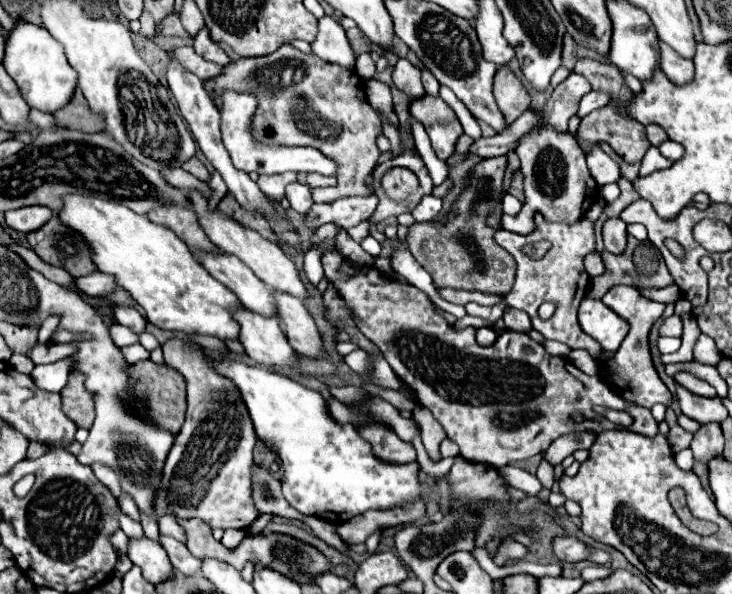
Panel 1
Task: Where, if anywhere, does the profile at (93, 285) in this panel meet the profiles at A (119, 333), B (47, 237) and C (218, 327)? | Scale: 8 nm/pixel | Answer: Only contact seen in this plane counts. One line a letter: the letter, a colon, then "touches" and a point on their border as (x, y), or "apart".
A: apart
B: touches (87, 273)
C: touches (110, 275)

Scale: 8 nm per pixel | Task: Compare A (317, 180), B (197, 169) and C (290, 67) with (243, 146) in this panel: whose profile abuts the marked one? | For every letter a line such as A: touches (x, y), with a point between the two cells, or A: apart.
A: touches (321, 173)
B: apart
C: touches (275, 145)

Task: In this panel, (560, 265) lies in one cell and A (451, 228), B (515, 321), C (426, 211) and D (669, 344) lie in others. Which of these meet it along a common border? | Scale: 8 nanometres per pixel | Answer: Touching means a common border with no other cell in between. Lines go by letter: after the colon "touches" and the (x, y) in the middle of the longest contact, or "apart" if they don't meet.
A: touches (512, 259)
B: touches (518, 309)
C: apart
D: apart

